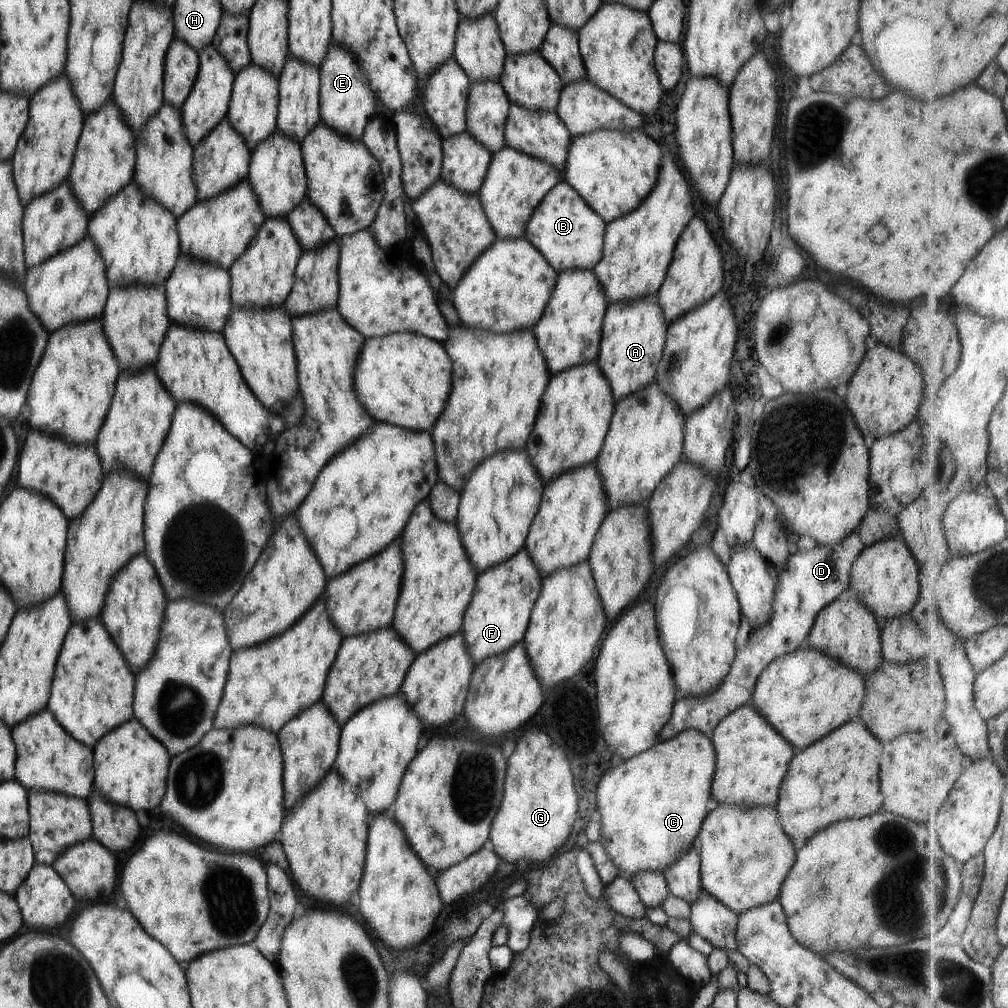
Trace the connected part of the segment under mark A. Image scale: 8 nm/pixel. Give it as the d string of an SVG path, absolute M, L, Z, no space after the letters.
M657 294L608 306L596 362L612 388L616 403L655 381L658 363L666 344L667 328Z

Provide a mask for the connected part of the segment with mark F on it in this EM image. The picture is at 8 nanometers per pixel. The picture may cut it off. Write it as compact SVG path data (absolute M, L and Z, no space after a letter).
M524 547L518 550L518 554L511 556L510 560L504 560L494 568L486 568L486 572L478 576L474 600L466 610L462 626L468 650L476 660L474 666L478 666L482 660L488 660L490 656L498 656L514 648L514 644L523 640L541 584L538 566L530 560Z

